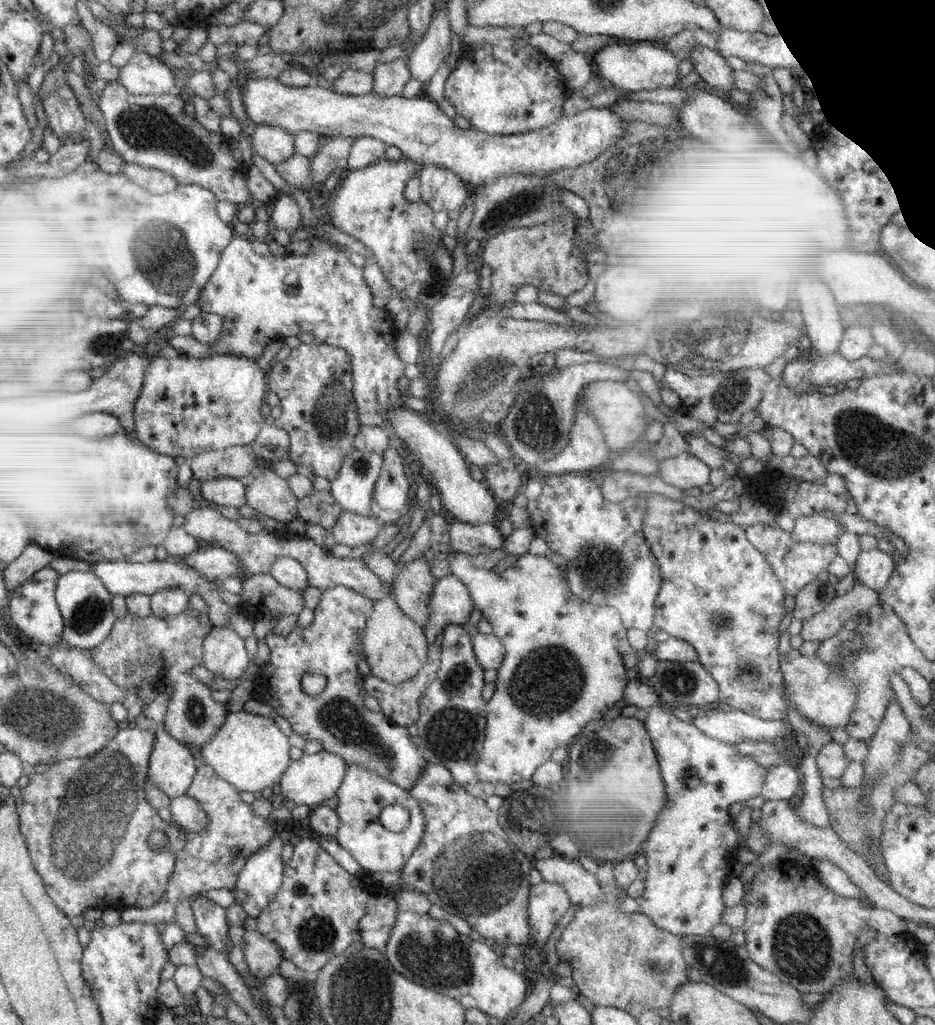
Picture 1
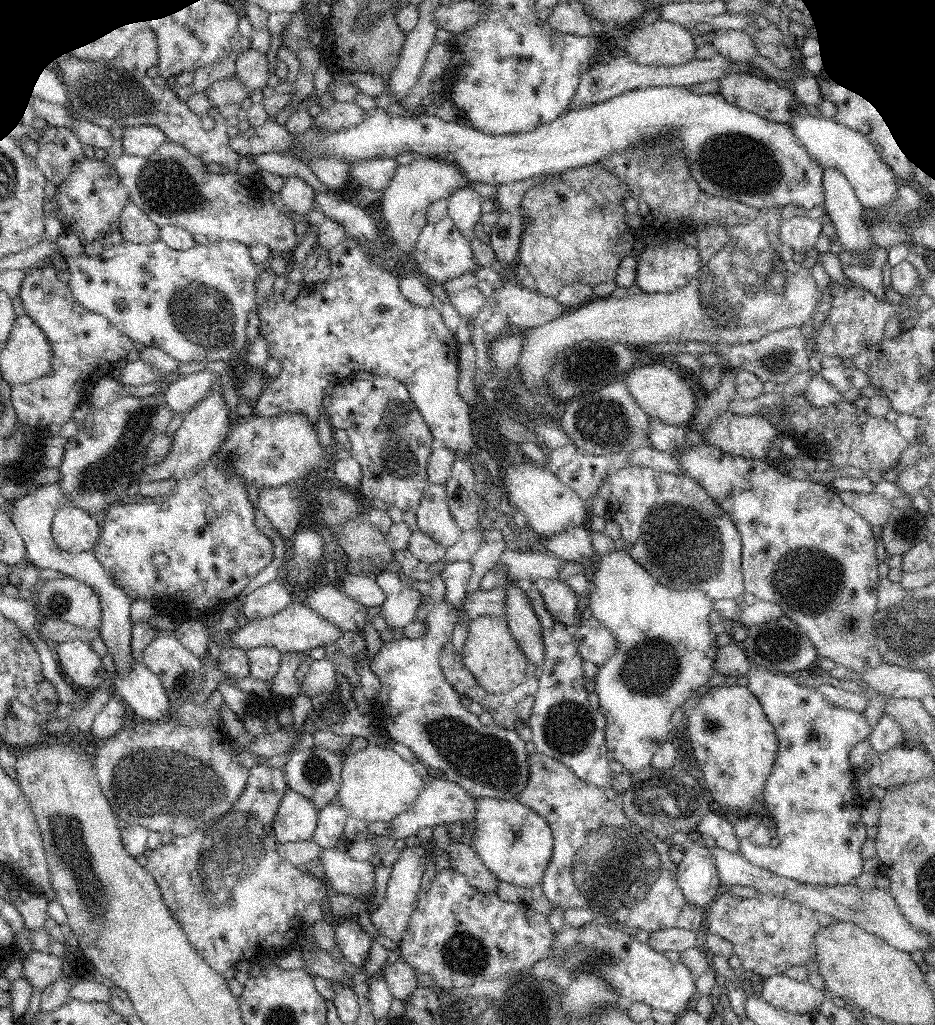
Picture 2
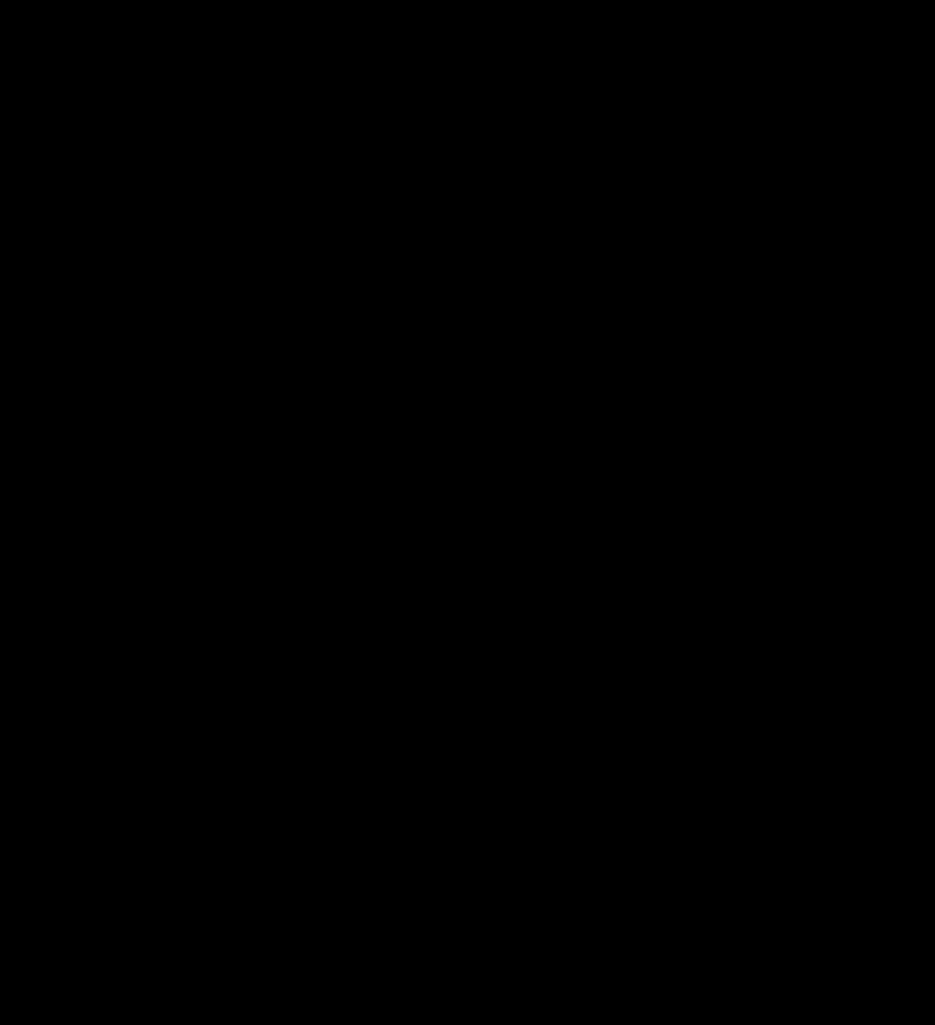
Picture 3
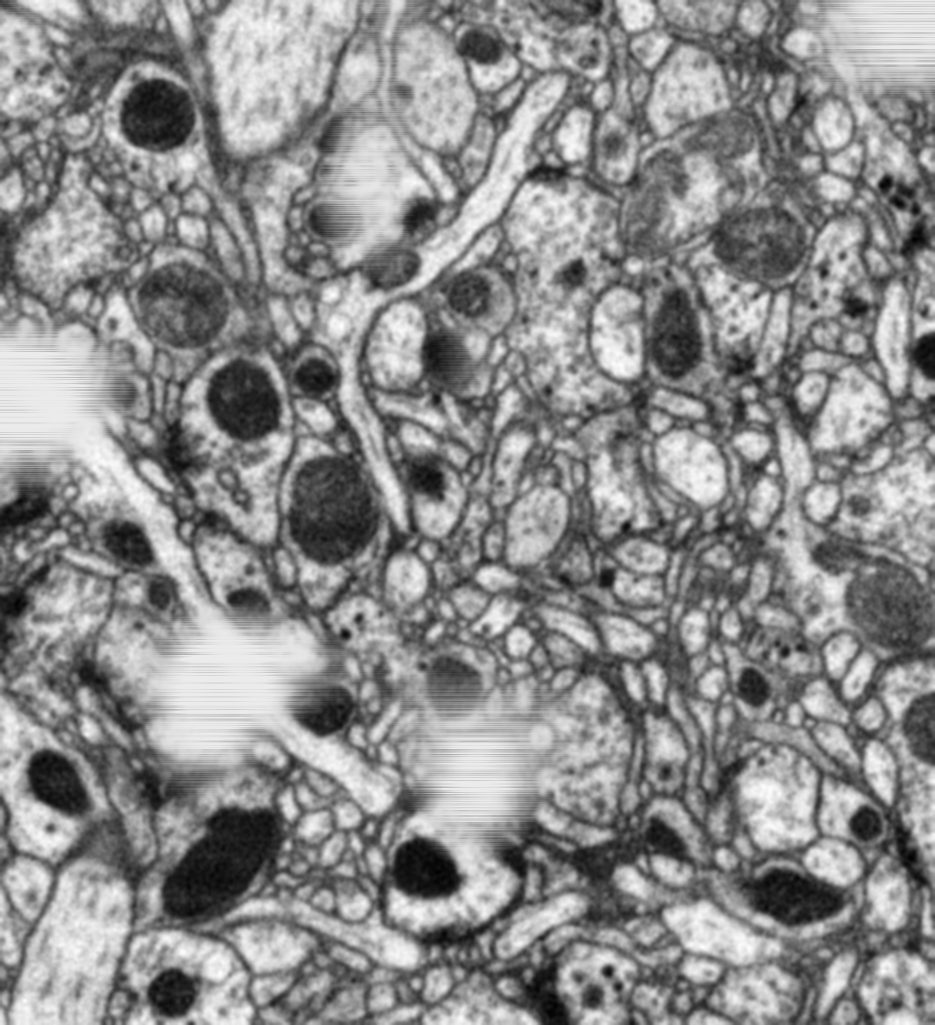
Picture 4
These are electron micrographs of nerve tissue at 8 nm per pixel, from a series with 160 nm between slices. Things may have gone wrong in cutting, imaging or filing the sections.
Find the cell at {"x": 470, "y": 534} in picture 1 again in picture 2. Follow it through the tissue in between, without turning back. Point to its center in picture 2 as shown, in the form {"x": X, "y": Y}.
{"x": 575, "y": 545}

